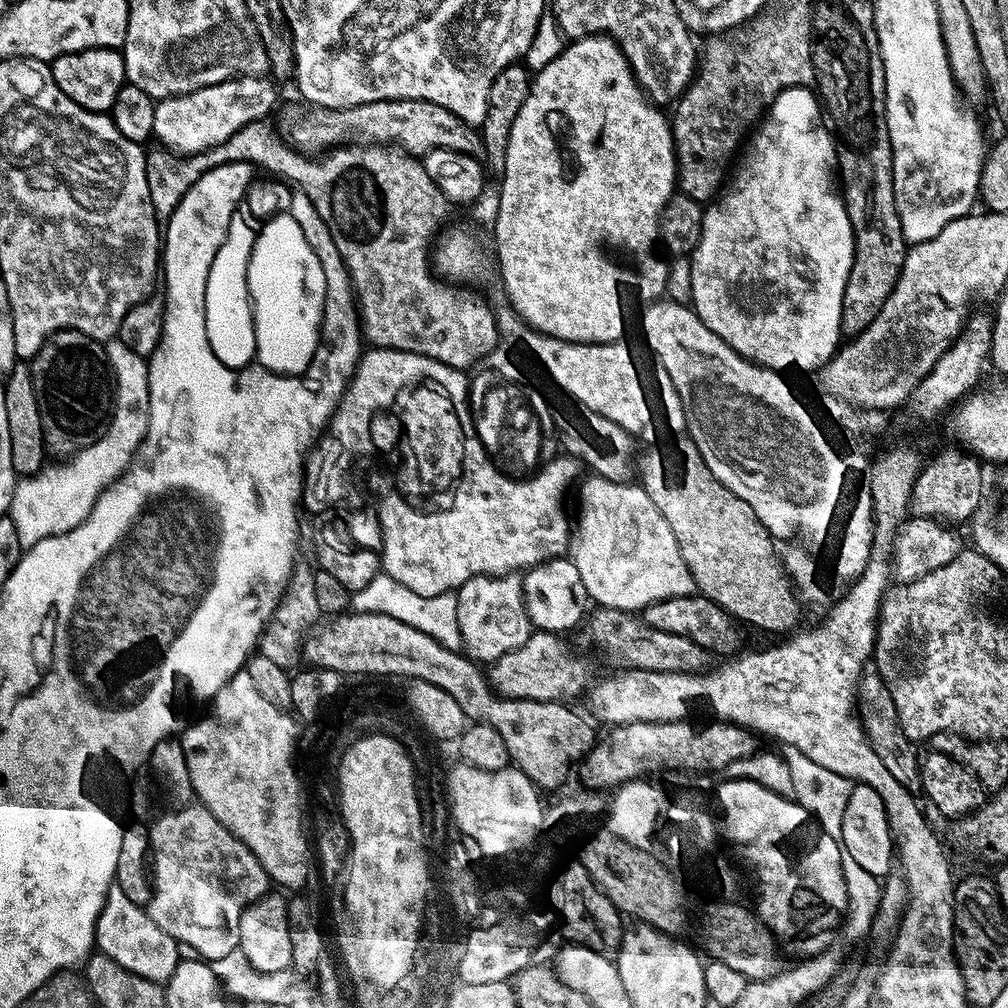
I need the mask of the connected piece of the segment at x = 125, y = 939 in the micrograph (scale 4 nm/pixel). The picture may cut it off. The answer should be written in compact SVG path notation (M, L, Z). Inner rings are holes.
M115 882L108 887L104 908L98 914L95 947L99 955L114 958L118 966L156 984L163 985L177 975L176 963L180 960L181 949L176 939L166 934L166 930L154 926L147 911L141 905L130 902Z

